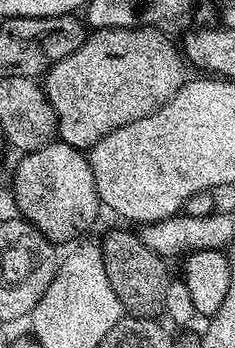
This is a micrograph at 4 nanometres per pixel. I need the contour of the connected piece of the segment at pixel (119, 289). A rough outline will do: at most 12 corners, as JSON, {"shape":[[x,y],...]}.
{"shape":[[135,229],[100,246],[106,276],[129,315],[164,308],[169,263]]}

